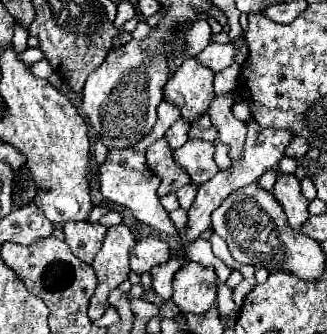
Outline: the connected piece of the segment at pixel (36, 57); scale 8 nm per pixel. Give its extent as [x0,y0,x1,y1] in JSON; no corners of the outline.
[20,48,45,64]

